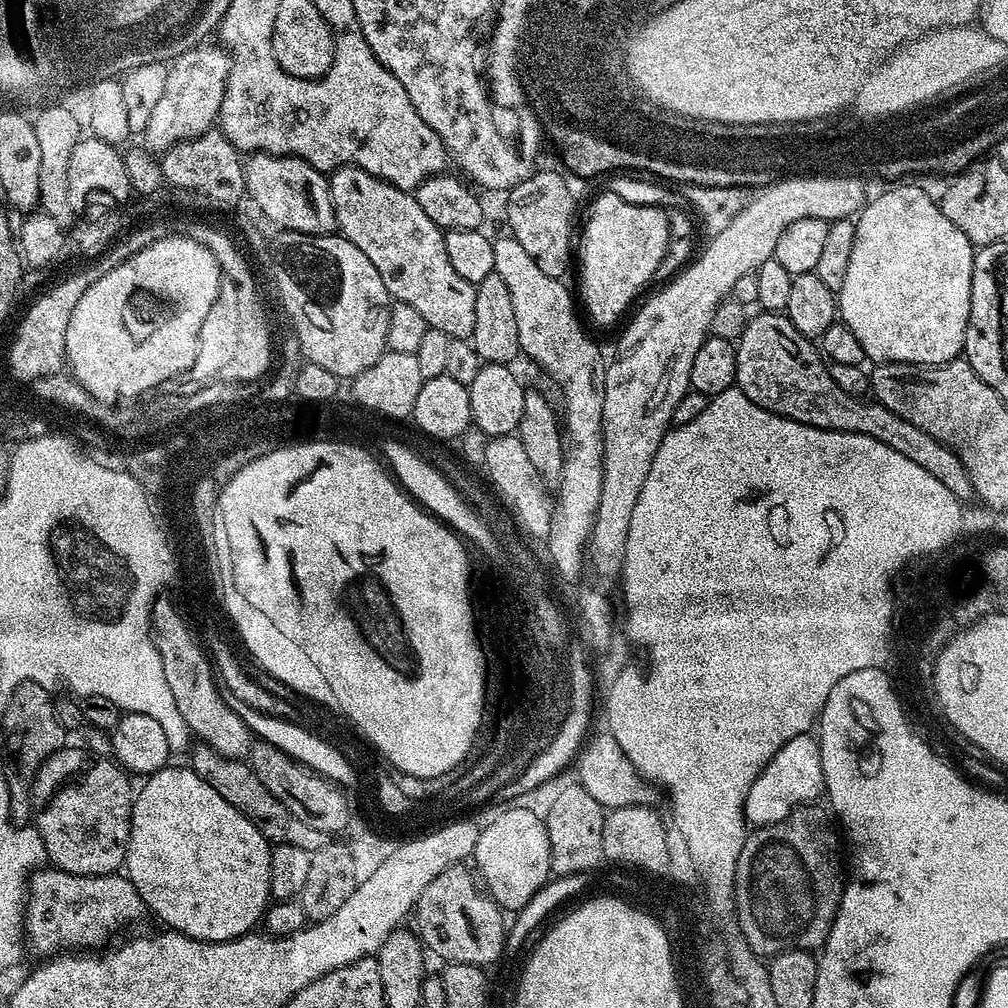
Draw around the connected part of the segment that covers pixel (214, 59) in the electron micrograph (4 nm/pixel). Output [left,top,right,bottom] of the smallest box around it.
[142,47,232,154]

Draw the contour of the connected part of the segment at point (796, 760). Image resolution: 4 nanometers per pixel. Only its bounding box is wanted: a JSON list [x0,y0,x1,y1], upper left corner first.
[744,734,824,826]

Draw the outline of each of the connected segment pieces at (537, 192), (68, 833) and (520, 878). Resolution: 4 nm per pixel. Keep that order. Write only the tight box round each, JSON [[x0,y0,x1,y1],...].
[[506,172,578,278],[34,748,134,876],[474,806,553,914]]

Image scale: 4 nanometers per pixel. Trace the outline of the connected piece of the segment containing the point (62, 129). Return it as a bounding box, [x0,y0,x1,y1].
[34,106,82,230]

